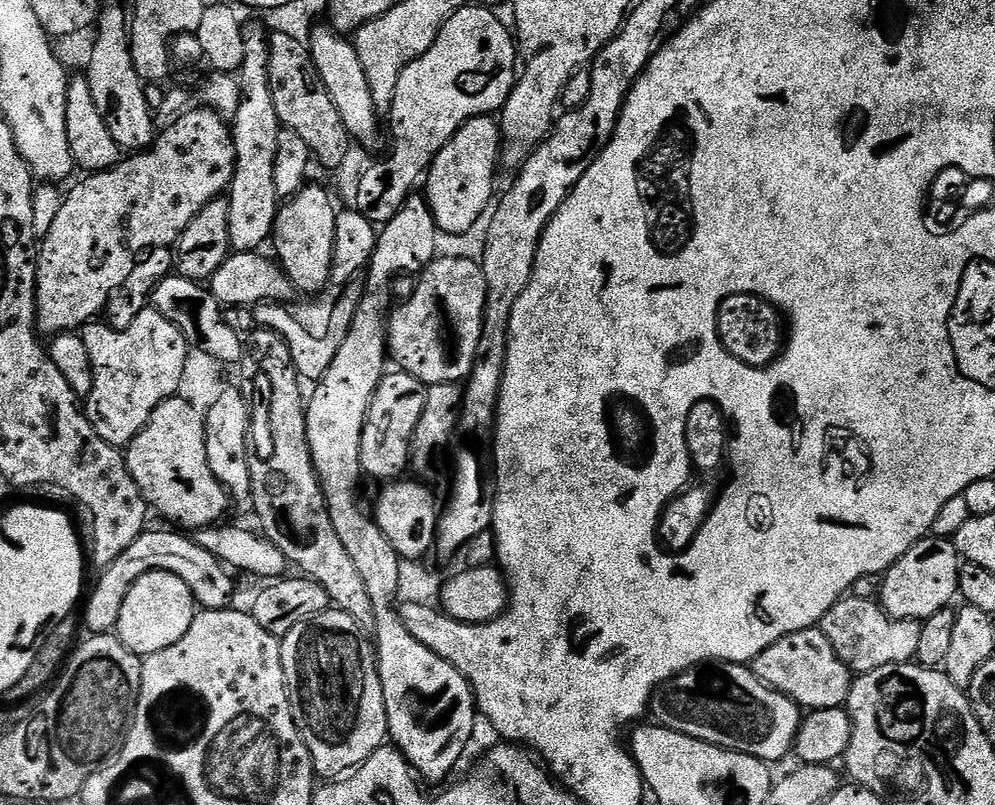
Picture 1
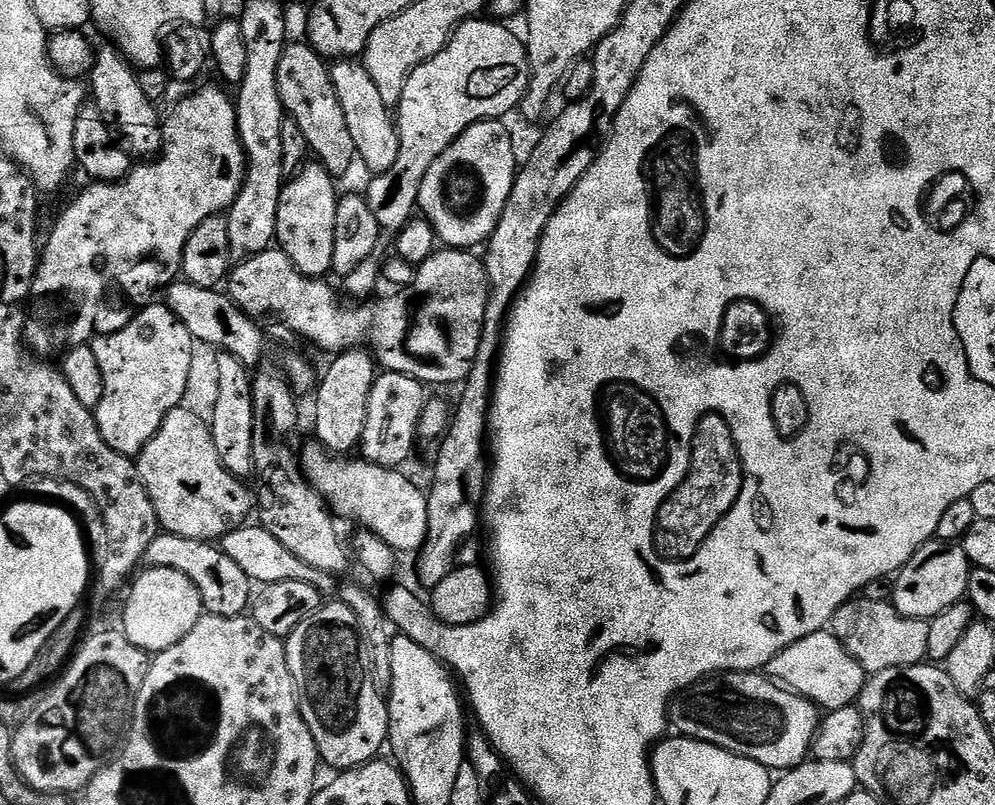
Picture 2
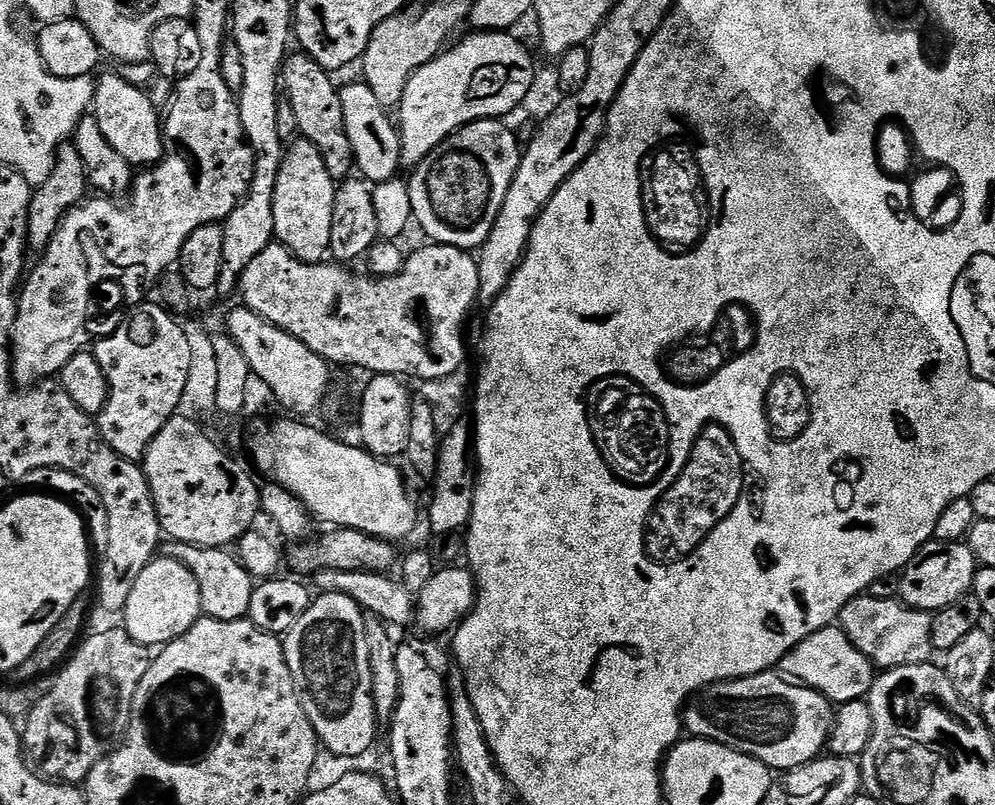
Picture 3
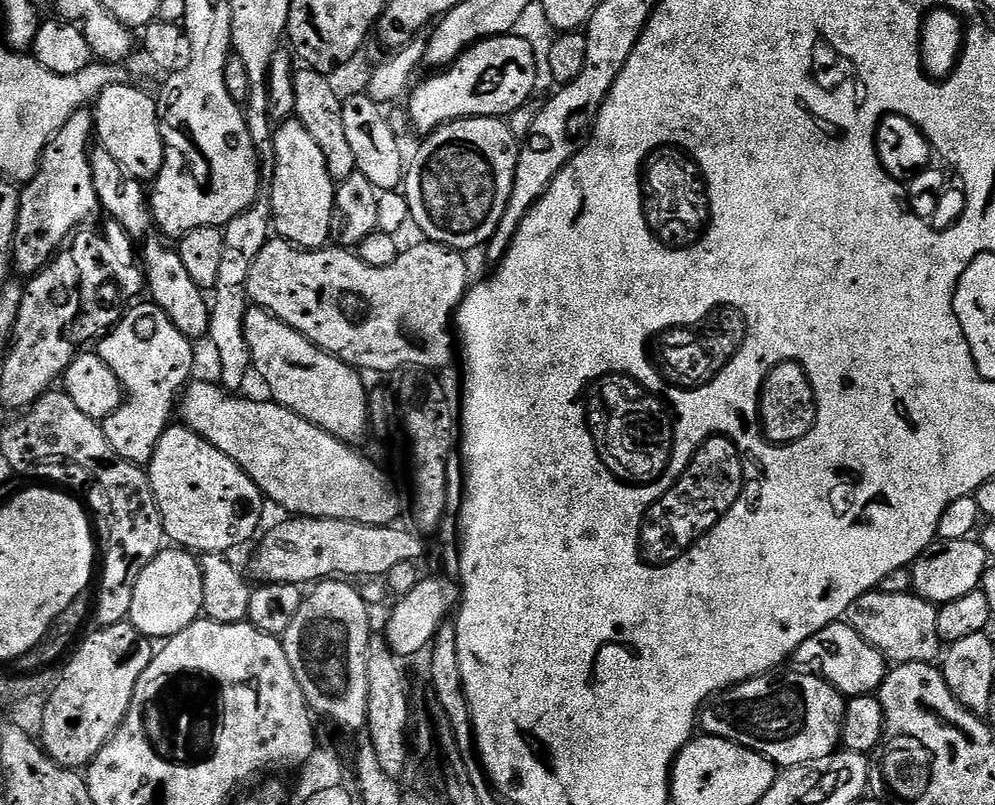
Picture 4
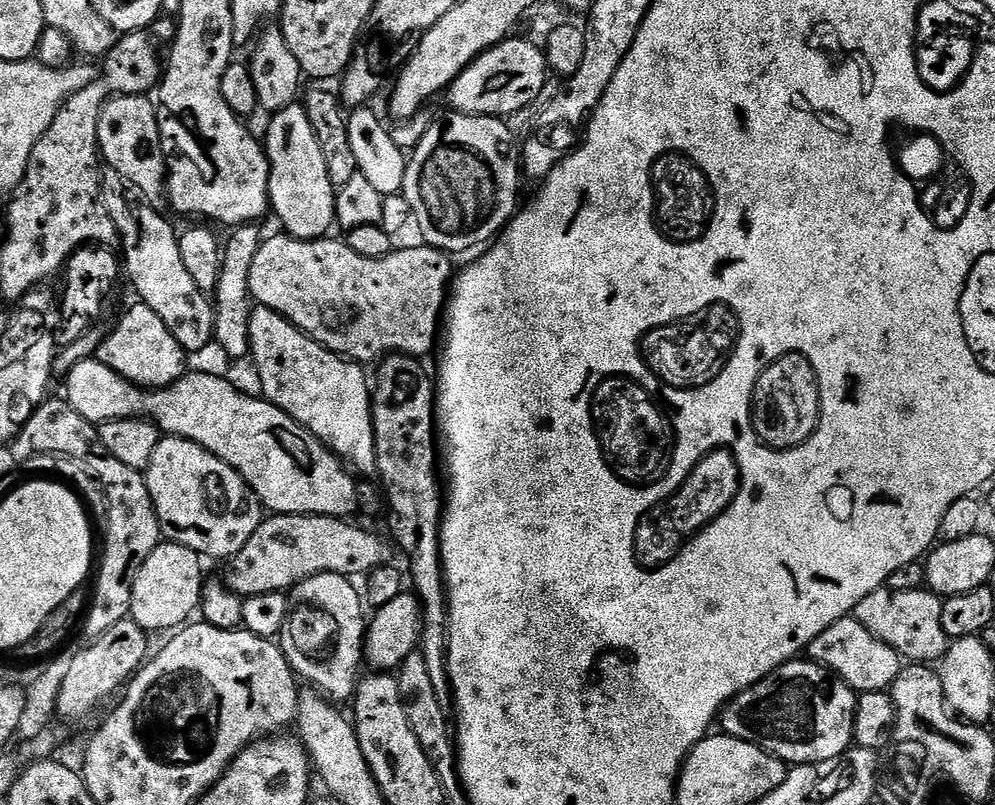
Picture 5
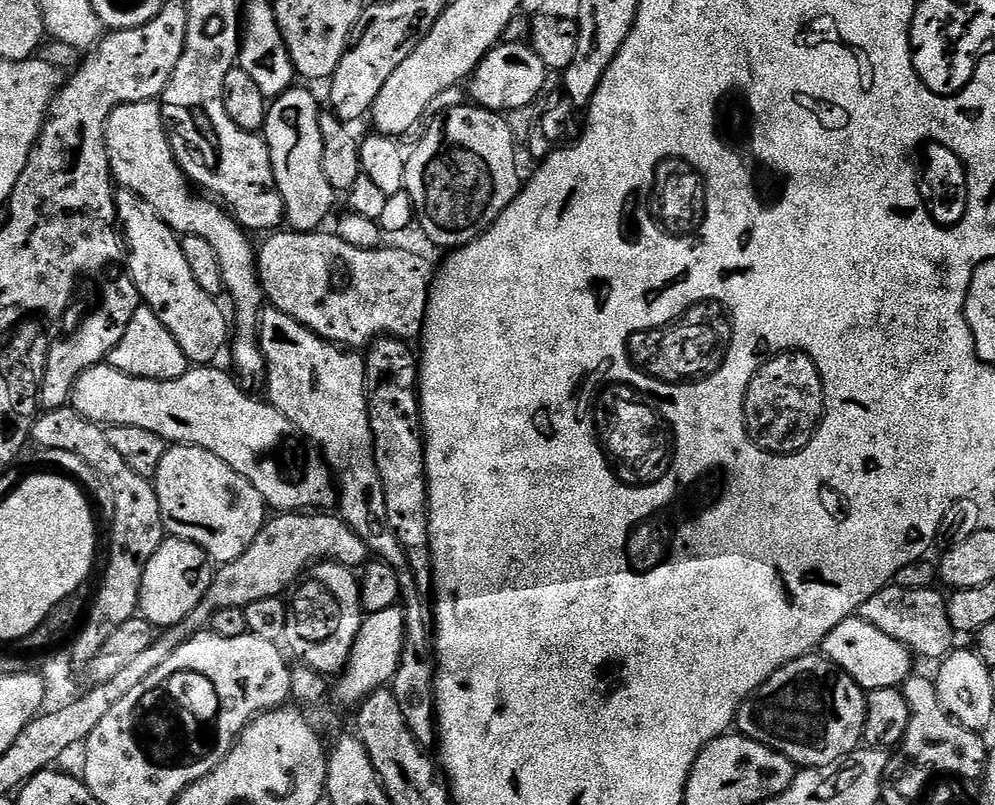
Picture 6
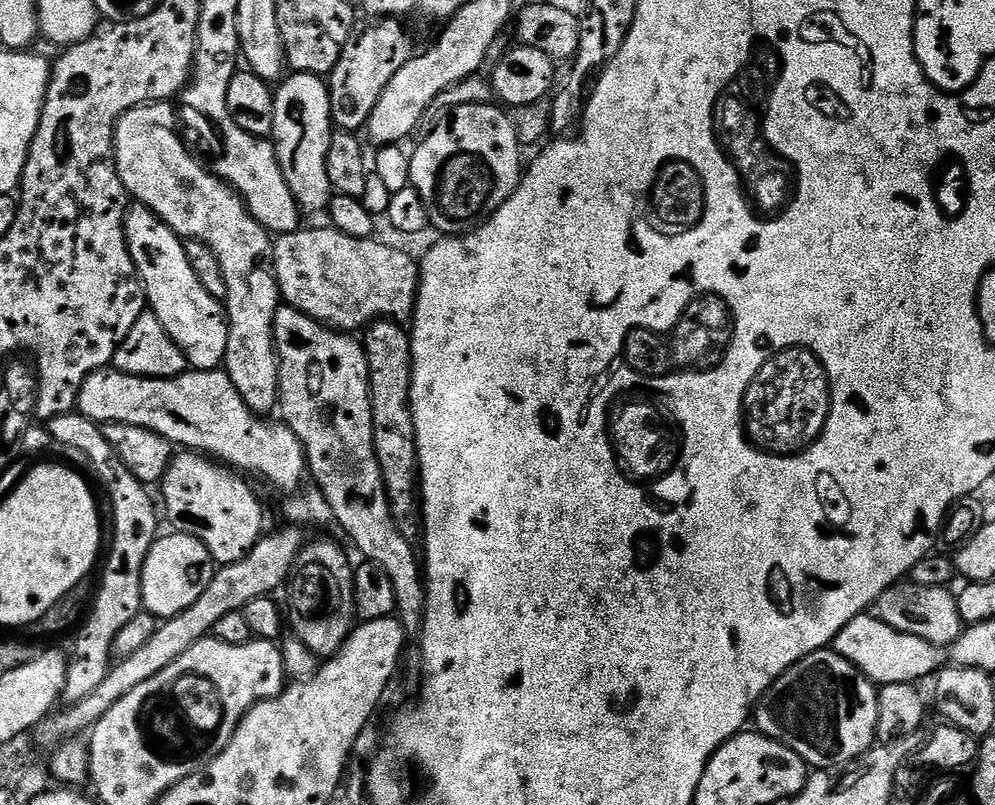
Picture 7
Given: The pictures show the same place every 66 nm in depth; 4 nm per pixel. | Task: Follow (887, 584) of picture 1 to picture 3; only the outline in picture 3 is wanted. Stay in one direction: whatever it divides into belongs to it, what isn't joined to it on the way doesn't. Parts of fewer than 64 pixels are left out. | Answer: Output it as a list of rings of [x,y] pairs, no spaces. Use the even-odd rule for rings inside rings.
[[[935,538],[923,544],[914,554],[914,558],[899,573],[899,599],[923,612],[937,613],[950,606],[950,602],[958,602],[958,598],[969,595],[976,577],[978,561],[967,543],[947,544],[945,540]]]

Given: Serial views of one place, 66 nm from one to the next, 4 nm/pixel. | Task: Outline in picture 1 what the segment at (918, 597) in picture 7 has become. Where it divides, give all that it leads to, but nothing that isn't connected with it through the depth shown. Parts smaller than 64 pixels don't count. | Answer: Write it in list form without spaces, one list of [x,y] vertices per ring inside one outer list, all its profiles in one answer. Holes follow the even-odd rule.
[[[851,594],[830,606],[818,625],[820,632],[826,634],[826,642],[834,648],[834,654],[838,654],[841,662],[856,674],[878,670],[878,666],[915,661],[922,635],[920,626],[919,620],[895,620],[876,600]]]

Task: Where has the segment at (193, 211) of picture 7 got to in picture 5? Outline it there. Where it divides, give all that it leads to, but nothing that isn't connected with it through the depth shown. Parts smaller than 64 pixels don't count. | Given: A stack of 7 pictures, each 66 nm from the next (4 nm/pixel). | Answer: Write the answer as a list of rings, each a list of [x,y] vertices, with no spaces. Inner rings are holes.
[[[147,95],[142,96],[114,96],[104,105],[100,121],[98,122],[98,142],[100,143],[100,154],[103,163],[113,172],[119,173],[121,177],[132,187],[137,188],[144,196],[156,200],[165,195],[166,192],[166,156],[160,153],[162,141],[160,139],[160,120],[156,112],[158,108],[155,103],[148,101]]]

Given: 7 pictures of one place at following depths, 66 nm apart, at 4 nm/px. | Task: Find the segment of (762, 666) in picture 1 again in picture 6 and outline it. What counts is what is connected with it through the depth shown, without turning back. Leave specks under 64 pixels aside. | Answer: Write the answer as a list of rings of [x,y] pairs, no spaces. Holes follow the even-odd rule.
[[[858,614],[847,616],[842,622],[838,622],[838,626],[834,626],[834,630],[830,630],[830,634],[826,634],[822,654],[843,672],[850,674],[850,678],[854,678],[854,682],[858,682],[858,686],[868,692],[900,688],[914,672],[914,656],[908,651],[908,647],[890,638],[890,634],[882,634],[878,626],[870,626],[870,622],[866,622]]]

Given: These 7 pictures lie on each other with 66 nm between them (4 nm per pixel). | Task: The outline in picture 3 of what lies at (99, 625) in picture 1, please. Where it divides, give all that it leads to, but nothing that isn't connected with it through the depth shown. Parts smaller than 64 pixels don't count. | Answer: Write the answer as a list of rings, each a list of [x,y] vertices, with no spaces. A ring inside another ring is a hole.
[[[168,542],[163,545],[162,552],[172,560],[183,562],[194,574],[194,578],[198,578],[200,606],[207,619],[234,622],[247,617],[256,584],[251,573],[228,548],[203,548],[193,544]]]

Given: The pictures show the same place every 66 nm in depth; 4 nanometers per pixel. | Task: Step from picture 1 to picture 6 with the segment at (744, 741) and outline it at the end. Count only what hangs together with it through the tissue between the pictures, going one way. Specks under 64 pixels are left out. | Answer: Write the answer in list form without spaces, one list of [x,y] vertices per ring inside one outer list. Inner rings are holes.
[[[809,654],[782,666],[757,692],[753,692],[736,711],[734,724],[739,735],[759,744],[769,744],[774,750],[783,752],[793,764],[804,768],[817,768],[830,762],[838,762],[861,747],[867,701],[865,689],[860,688],[858,682],[850,678],[850,674],[843,672],[823,654]]]

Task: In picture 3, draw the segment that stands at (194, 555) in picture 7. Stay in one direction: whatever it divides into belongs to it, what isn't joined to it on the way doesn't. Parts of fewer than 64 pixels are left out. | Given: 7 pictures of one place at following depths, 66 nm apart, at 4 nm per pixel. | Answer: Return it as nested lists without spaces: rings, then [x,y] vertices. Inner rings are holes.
[[[161,555],[150,561],[142,574],[138,574],[138,582],[134,582],[134,590],[130,590],[130,602],[126,602],[122,610],[123,616],[124,631],[140,644],[163,646],[176,640],[201,619],[198,578],[194,578],[191,570],[180,560]]]

